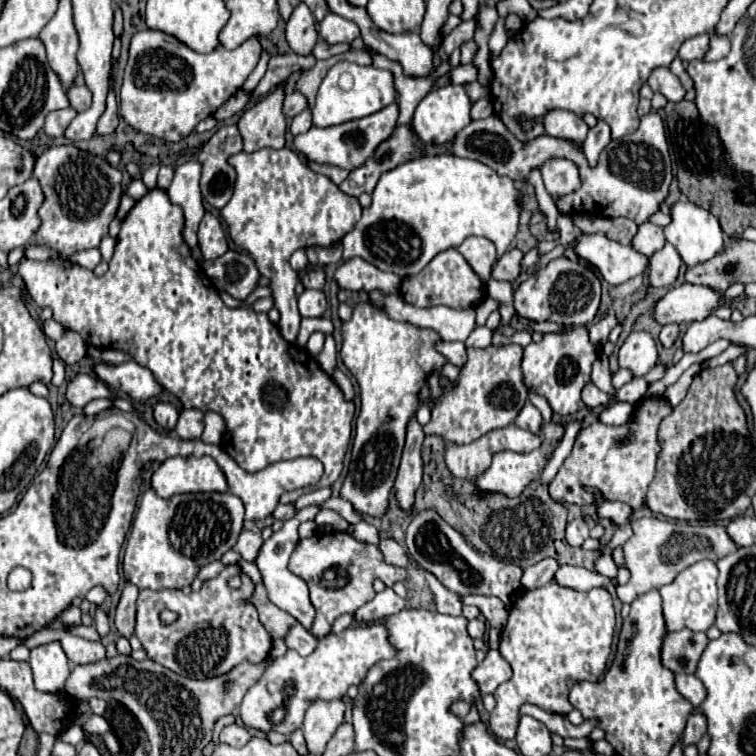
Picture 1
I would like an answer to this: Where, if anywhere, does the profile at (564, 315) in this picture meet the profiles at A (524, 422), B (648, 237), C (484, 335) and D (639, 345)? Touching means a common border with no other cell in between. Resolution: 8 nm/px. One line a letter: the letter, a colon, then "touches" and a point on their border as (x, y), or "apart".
A: apart
B: apart
C: apart
D: apart

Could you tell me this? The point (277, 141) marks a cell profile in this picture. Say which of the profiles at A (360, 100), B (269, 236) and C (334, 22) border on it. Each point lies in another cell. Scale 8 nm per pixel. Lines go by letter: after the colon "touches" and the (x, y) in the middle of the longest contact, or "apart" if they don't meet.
A: apart
B: touches (263, 147)
C: apart

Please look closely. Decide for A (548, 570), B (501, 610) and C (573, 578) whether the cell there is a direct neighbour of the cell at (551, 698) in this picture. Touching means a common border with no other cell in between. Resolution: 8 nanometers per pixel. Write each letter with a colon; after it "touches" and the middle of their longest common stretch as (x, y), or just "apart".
A: touches (540, 586)
B: touches (507, 619)
C: touches (574, 588)

